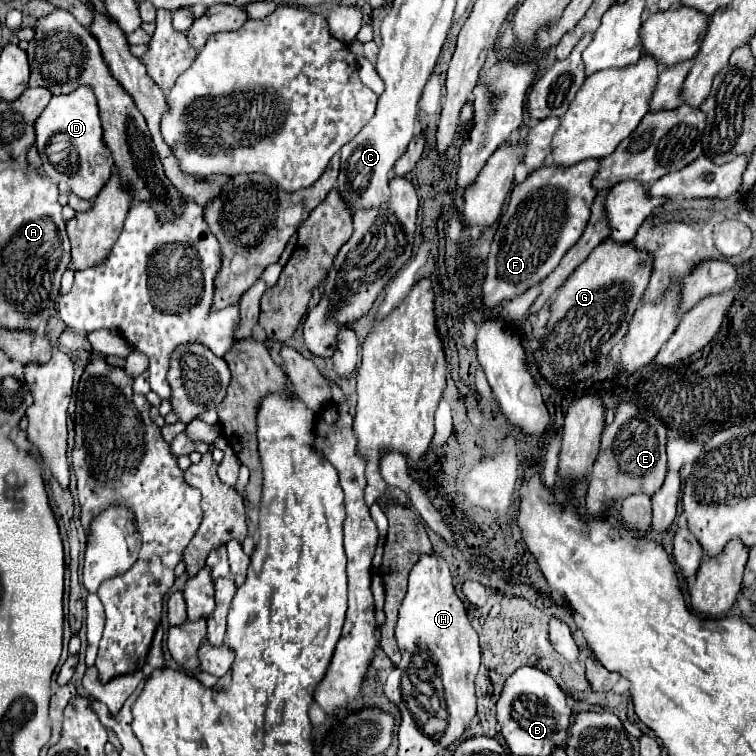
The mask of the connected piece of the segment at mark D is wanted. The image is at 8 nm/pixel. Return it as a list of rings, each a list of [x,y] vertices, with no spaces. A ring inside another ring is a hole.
[[[80,86],[70,94],[52,96],[34,126],[44,174],[58,184],[66,184],[78,198],[92,200],[108,182],[114,168],[112,154],[102,140],[102,124],[92,88]]]

